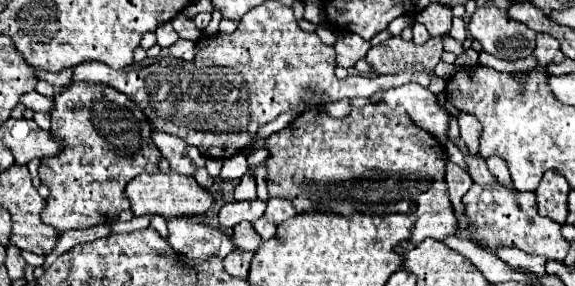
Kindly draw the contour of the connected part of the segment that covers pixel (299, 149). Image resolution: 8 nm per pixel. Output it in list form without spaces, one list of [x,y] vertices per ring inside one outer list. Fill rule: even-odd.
[[[384,101],[366,105],[362,109],[354,109],[352,115],[344,119],[330,117],[324,109],[310,109],[300,117],[296,117],[282,131],[258,139],[248,153],[256,149],[268,151],[266,169],[270,181],[266,181],[266,187],[270,197],[284,197],[292,201],[296,213],[326,211],[342,217],[352,217],[354,213],[362,213],[370,217],[374,215],[384,217],[388,213],[414,215],[416,225],[412,225],[410,229],[412,235],[408,239],[412,243],[420,243],[426,237],[444,241],[446,237],[454,235],[458,227],[452,203],[448,199],[446,179],[444,179],[446,161],[448,161],[444,147],[440,151],[438,139],[412,125],[410,117],[404,111],[384,105]]]

